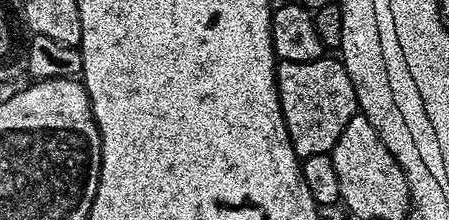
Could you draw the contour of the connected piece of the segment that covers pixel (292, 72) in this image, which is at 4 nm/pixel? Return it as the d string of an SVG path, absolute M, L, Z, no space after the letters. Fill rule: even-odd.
M323 57L316 61L279 62L276 70L284 125L299 160L330 154L340 141L340 133L344 133L344 125L358 111L356 89L352 89L346 66L337 58Z

